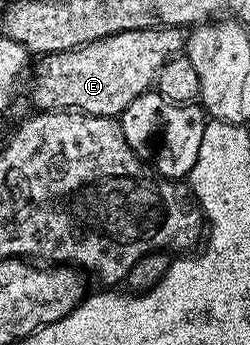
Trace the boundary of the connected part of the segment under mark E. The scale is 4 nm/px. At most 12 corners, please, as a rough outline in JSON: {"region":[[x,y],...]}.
{"region":[[181,27],[33,64],[38,111],[121,116],[183,54]]}

